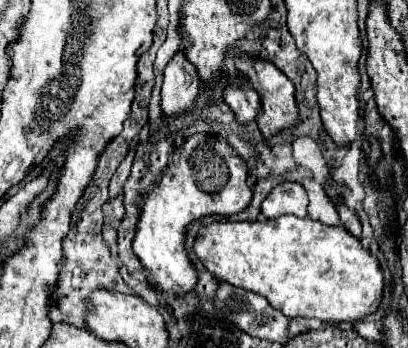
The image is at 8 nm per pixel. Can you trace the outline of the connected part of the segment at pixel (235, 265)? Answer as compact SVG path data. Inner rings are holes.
M280 216L256 222L214 222L200 230L194 250L202 264L220 280L264 296L288 318L318 318L328 324L358 322L374 314L382 302L384 276L376 256L344 226L326 226L312 218Z

